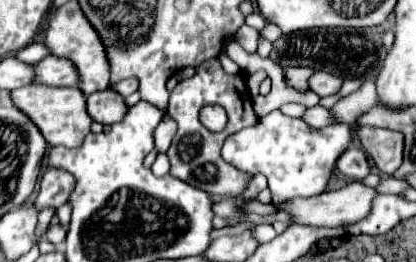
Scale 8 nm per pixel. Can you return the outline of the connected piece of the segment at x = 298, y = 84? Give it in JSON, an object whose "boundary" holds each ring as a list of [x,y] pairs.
{"boundary":[[[283,68],[283,74],[285,74],[287,86],[291,86],[299,92],[307,92],[309,78],[315,74],[315,70],[313,68]]]}

